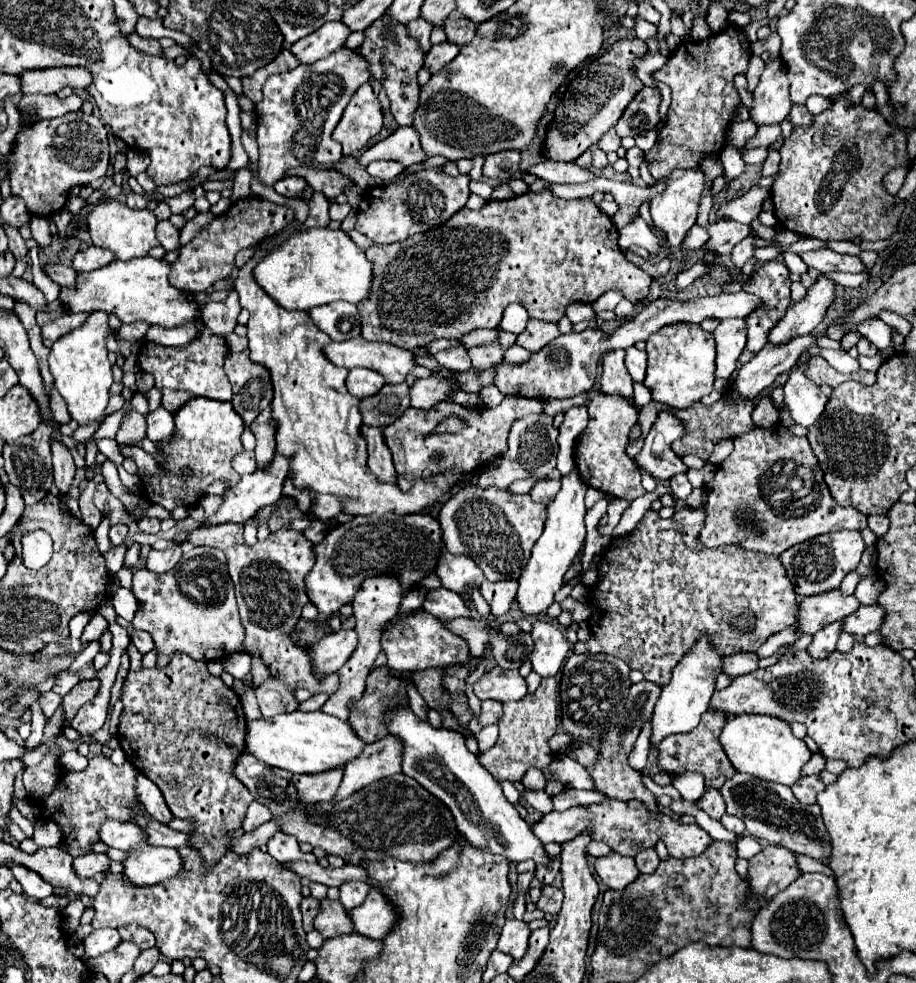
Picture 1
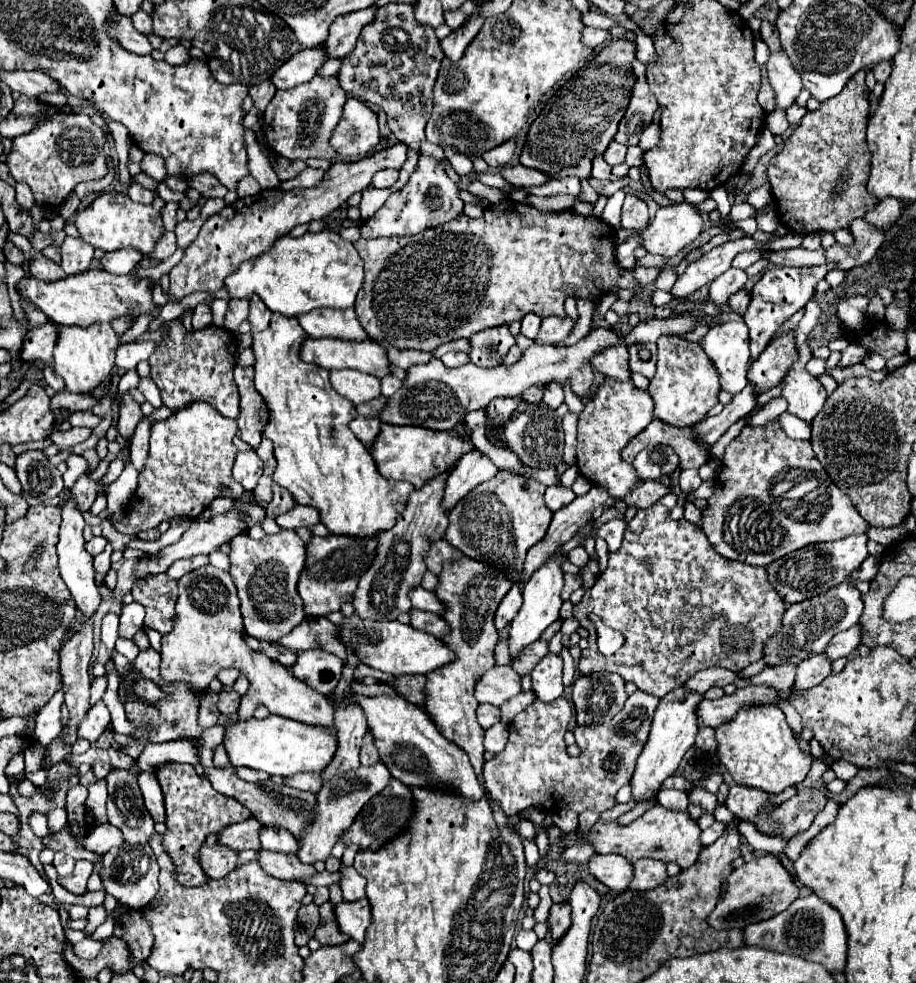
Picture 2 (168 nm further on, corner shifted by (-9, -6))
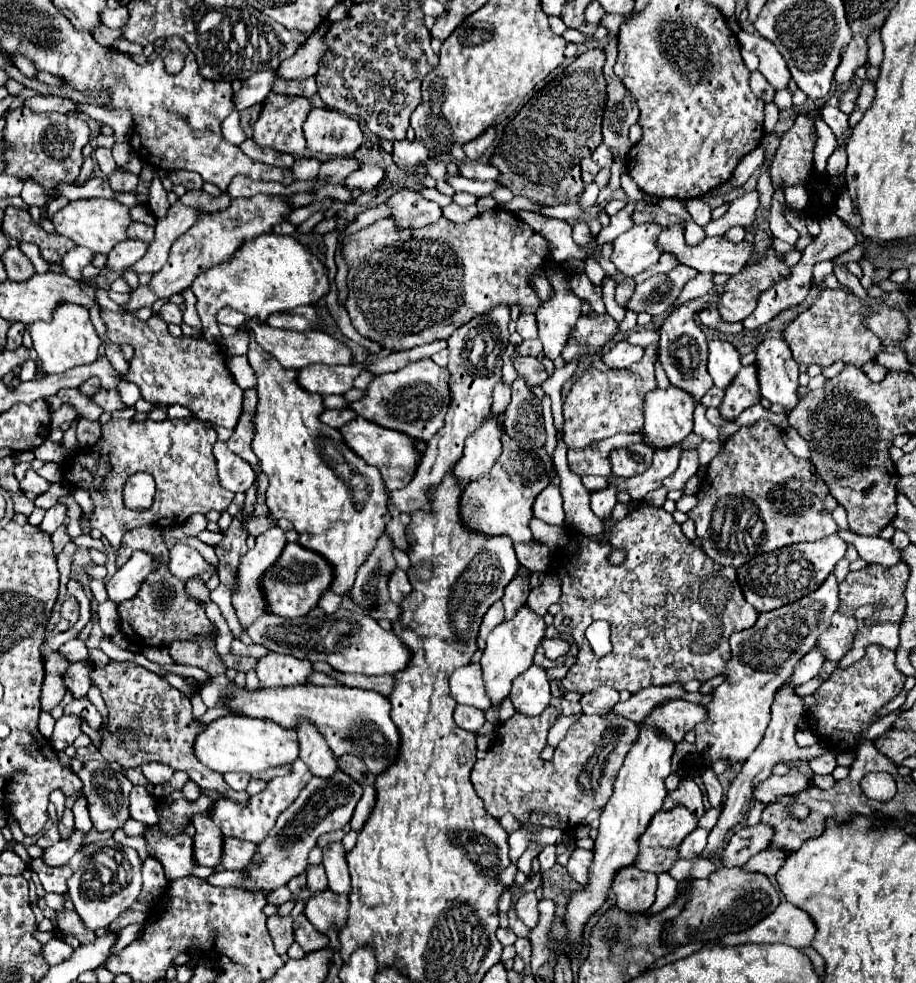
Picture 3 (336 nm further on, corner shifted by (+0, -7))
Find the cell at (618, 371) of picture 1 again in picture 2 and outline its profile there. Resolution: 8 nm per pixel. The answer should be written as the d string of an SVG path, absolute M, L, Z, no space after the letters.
M610 326L610 330L614 330L618 334L618 344L608 346L604 350L600 350L598 354L594 354L590 358L590 364L594 368L598 368L606 378L614 378L614 380L630 380L630 370L626 366L626 354L628 348L624 344L624 336L622 332L616 330L616 326Z

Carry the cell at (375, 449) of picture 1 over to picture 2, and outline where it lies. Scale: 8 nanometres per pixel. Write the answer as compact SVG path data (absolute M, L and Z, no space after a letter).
M358 416L350 422L350 430L358 436L358 440L362 440L364 446L370 446L372 438L376 438L378 430L380 430L380 420L378 418L364 418L364 416Z

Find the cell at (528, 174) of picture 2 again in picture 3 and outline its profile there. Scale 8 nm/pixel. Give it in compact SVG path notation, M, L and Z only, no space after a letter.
M465 161L465 163L457 163L459 167L459 173L465 175L467 179L477 179L477 181L487 181L487 179L493 179L497 181L501 171L497 171L493 165L485 165L485 163L479 163L479 161Z

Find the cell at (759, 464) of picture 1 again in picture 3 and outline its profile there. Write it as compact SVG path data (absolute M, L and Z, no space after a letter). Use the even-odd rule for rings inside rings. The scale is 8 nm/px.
M757 421L753 425L741 427L737 433L733 433L721 451L713 457L713 461L707 467L707 473L701 483L701 491L697 493L697 507L691 509L687 515L695 521L697 527L697 541L701 549L717 561L719 565L731 565L731 567L741 567L749 559L755 557L755 553L769 553L793 543L803 543L803 541L817 541L821 537L833 535L839 531L835 519L833 519L833 509L839 505L837 499L829 493L825 481L821 481L811 465L811 461L795 457L783 443L783 431L769 421ZM789 479L799 479L803 483L801 489L789 491L783 489L783 485ZM755 507L759 509L759 517L765 523L763 529L763 539L755 543Z

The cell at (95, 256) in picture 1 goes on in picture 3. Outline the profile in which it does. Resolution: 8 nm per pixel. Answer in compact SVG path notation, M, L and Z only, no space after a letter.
M127 239L127 241L121 241L113 247L113 251L109 251L107 255L107 263L105 267L113 273L123 273L125 269L129 269L135 261L139 261L145 251L147 251L147 243L139 241L139 239Z

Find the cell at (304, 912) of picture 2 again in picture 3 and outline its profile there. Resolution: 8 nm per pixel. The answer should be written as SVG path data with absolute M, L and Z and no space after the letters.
M273 915L273 917L269 917L267 927L269 927L269 933L273 937L275 951L279 955L285 955L287 949L295 943L295 939L293 939L293 917L291 915L285 915L285 917Z

